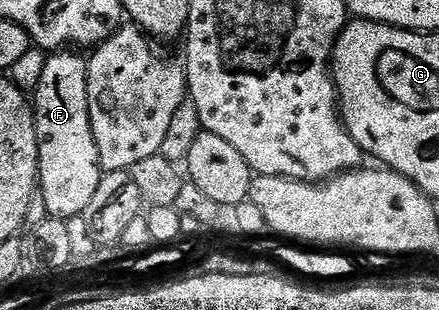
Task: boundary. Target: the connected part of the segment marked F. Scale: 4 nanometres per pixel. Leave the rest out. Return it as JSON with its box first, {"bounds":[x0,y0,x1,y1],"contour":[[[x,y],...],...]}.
{"bounds":[33,50,103,221],"contour":[[[59,50],[43,64],[33,92],[33,111],[39,147],[37,190],[45,194],[48,217],[63,221],[83,216],[97,186],[101,186],[103,167],[99,165],[93,122],[89,122],[89,74],[87,60],[75,50]]]}

